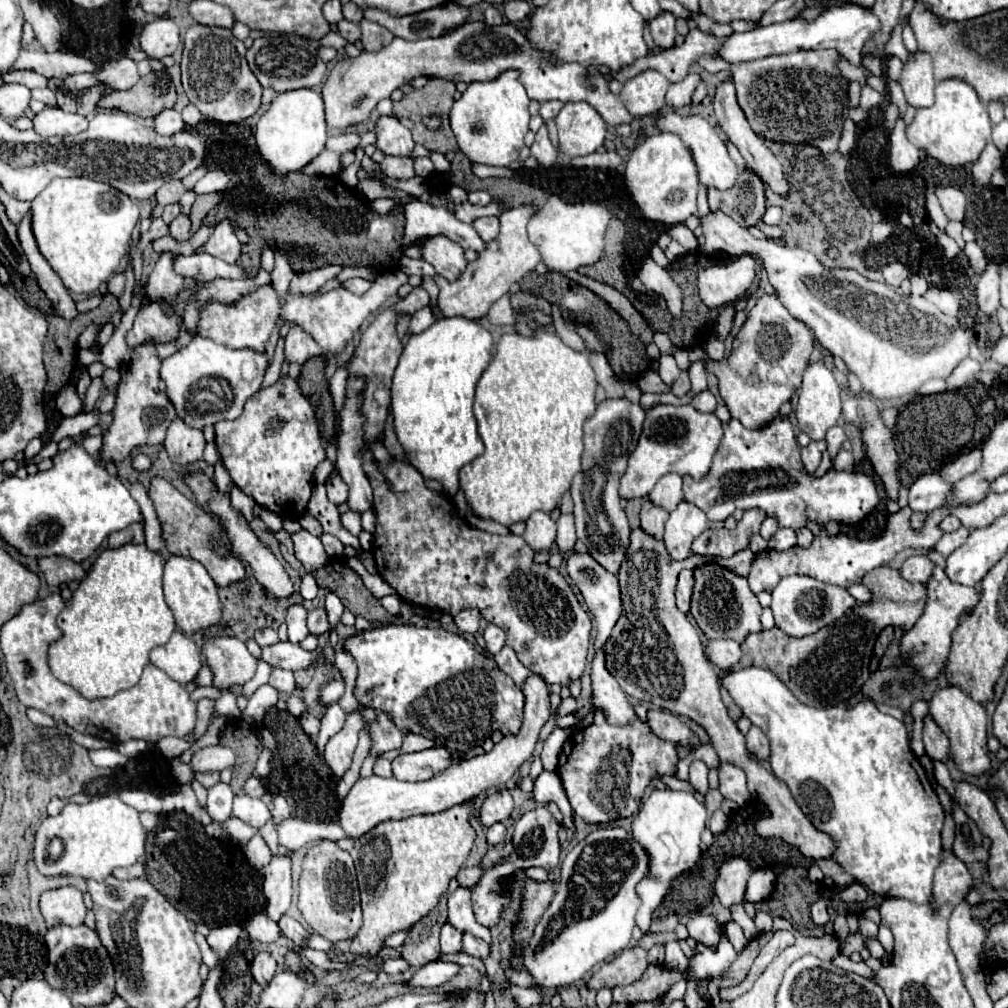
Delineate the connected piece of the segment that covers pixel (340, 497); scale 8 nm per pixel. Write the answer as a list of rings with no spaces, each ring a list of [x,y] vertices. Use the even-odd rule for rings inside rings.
[[[335,475],[327,481],[327,495],[329,495],[329,501],[333,503],[345,503],[349,497],[349,487],[339,475]]]

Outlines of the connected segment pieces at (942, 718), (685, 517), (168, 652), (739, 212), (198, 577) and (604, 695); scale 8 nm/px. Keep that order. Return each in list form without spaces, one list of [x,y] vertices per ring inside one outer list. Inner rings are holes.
[[[943,687],[933,693],[929,701],[929,715],[949,737],[951,757],[963,773],[981,775],[991,767],[987,751],[987,713],[981,703],[973,701],[967,693],[957,687]]]
[[[681,501],[669,515],[665,525],[665,545],[673,559],[687,559],[691,555],[691,543],[708,528],[709,521],[701,509]]]
[[[179,631],[171,635],[167,645],[151,651],[151,663],[181,685],[195,681],[199,669],[203,667],[199,647]]]
[[[751,171],[741,173],[731,189],[709,189],[709,207],[711,211],[723,211],[739,225],[757,225],[767,209],[765,185]]]
[[[171,555],[165,563],[165,573],[163,573],[163,591],[165,591],[165,601],[169,605],[169,609],[175,615],[177,627],[187,633],[193,635],[197,631],[209,629],[211,625],[217,625],[221,621],[223,615],[223,605],[219,601],[219,593],[217,587],[213,583],[213,579],[209,577],[207,569],[193,559],[185,559],[185,557],[175,557]]]
[[[603,647],[595,651],[591,679],[593,679],[595,709],[603,709],[611,723],[617,723],[617,725],[631,723],[635,719],[635,713],[631,709],[631,703],[627,701],[627,695],[621,691],[617,679],[611,675],[611,671],[605,665]]]

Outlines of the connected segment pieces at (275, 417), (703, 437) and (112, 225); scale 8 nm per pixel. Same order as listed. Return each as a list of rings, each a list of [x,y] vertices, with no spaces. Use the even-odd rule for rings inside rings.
[[[289,375],[257,391],[241,417],[215,423],[215,445],[233,483],[281,519],[299,521],[313,493],[313,471],[325,459],[315,411]]]
[[[659,405],[651,409],[643,425],[641,439],[629,457],[629,467],[621,477],[619,495],[623,499],[647,497],[655,483],[667,473],[691,475],[695,479],[701,479],[711,467],[711,459],[717,451],[721,435],[721,421],[715,417],[715,413],[699,413],[691,405]]]
[[[69,177],[69,179],[53,179],[47,189],[31,201],[31,229],[37,241],[41,255],[53,267],[53,271],[61,277],[63,285],[73,293],[93,293],[101,287],[101,283],[109,281],[109,277],[119,269],[121,257],[125,255],[127,241],[139,219],[139,207],[125,193],[113,189],[107,183],[99,183],[85,177]]]

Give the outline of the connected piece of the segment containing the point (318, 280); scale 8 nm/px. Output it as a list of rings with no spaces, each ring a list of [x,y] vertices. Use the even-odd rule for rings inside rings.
[[[329,265],[329,267],[323,267],[323,269],[315,269],[311,273],[301,273],[299,277],[299,285],[297,287],[309,287],[307,293],[315,291],[317,287],[325,285],[329,279],[333,279],[343,267],[335,267],[335,265]]]

